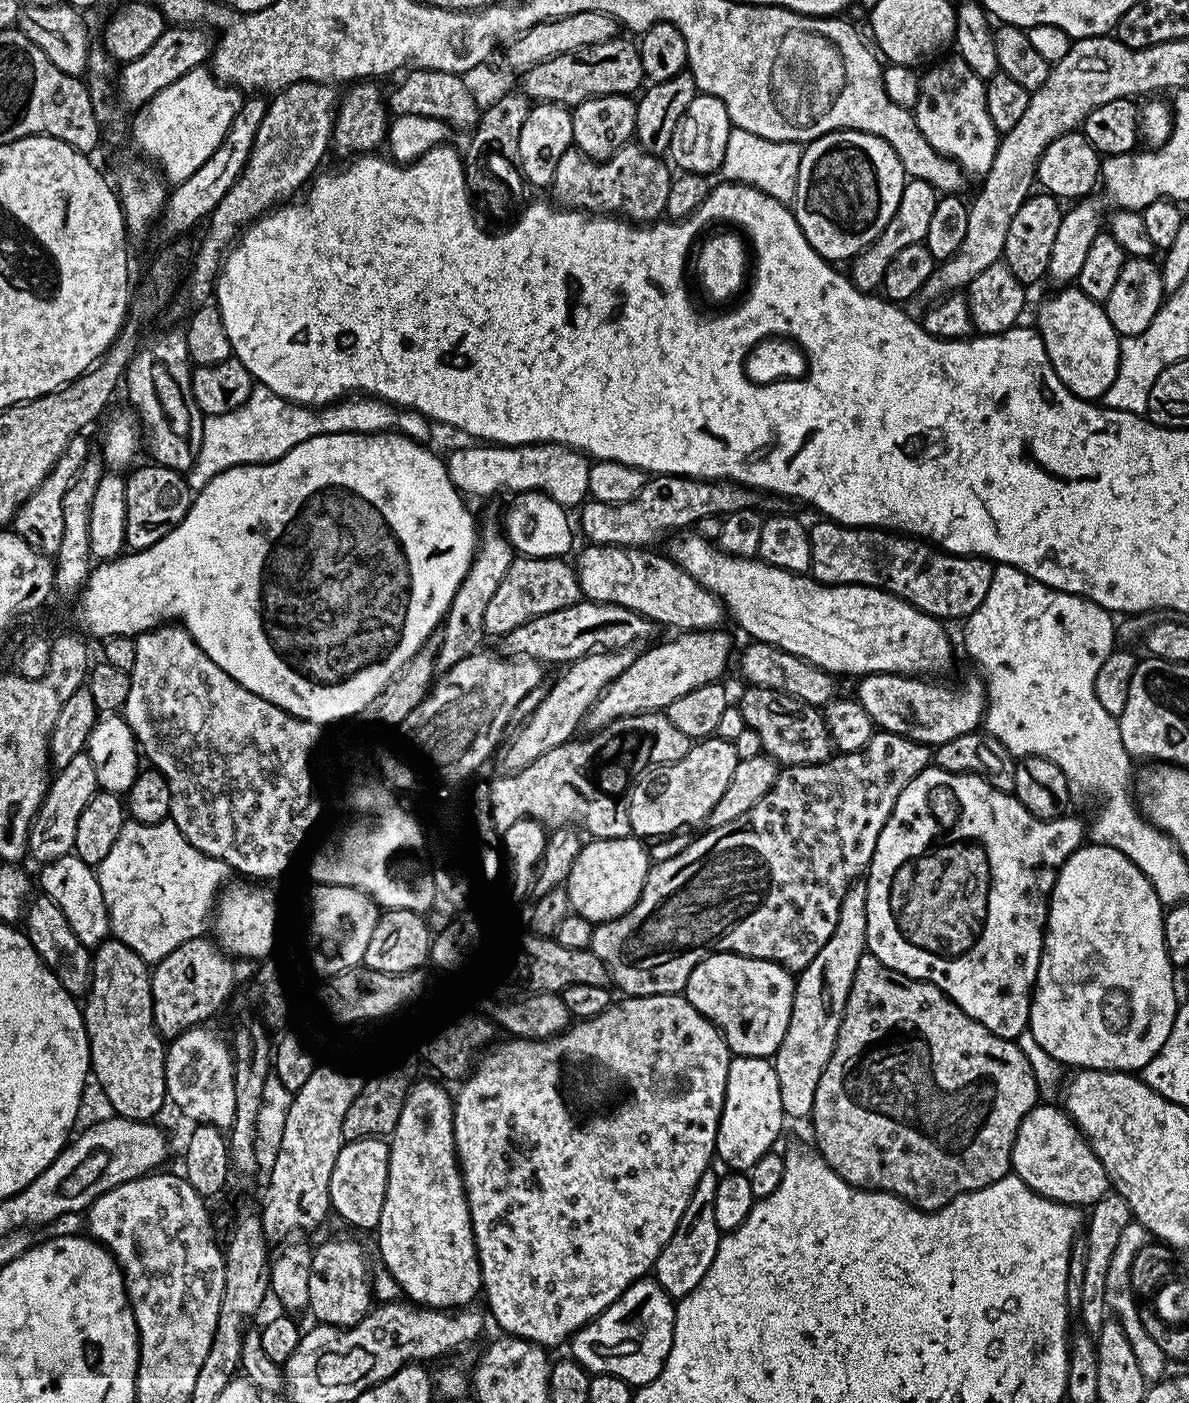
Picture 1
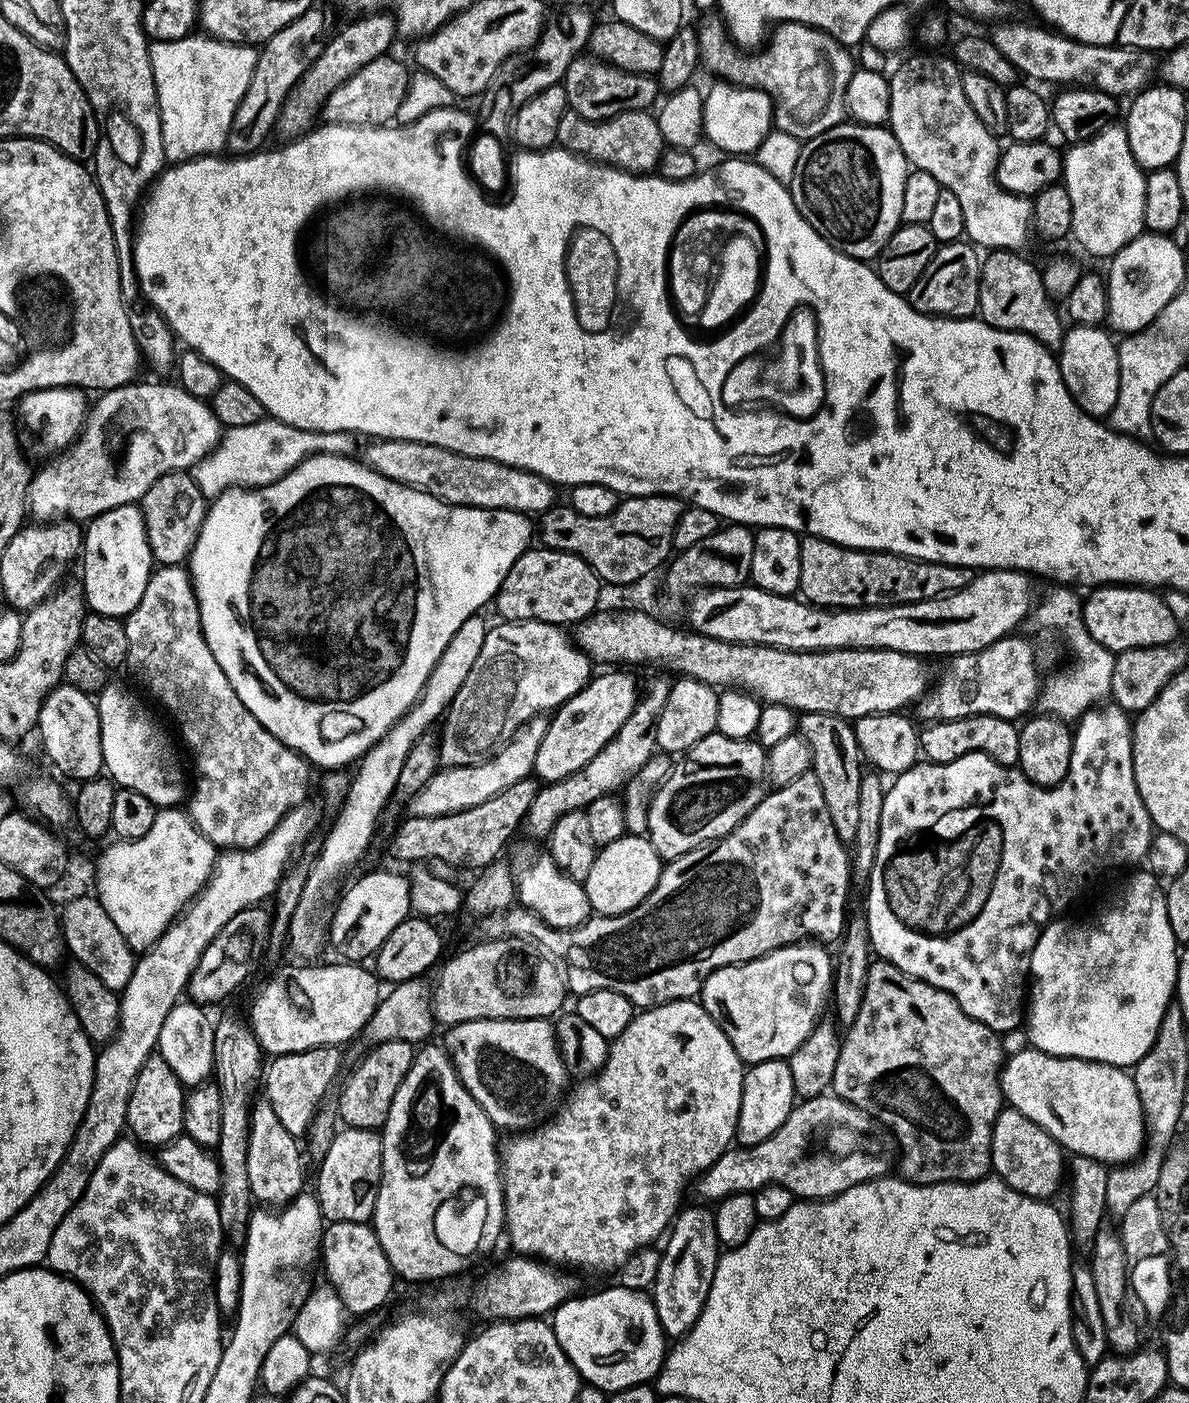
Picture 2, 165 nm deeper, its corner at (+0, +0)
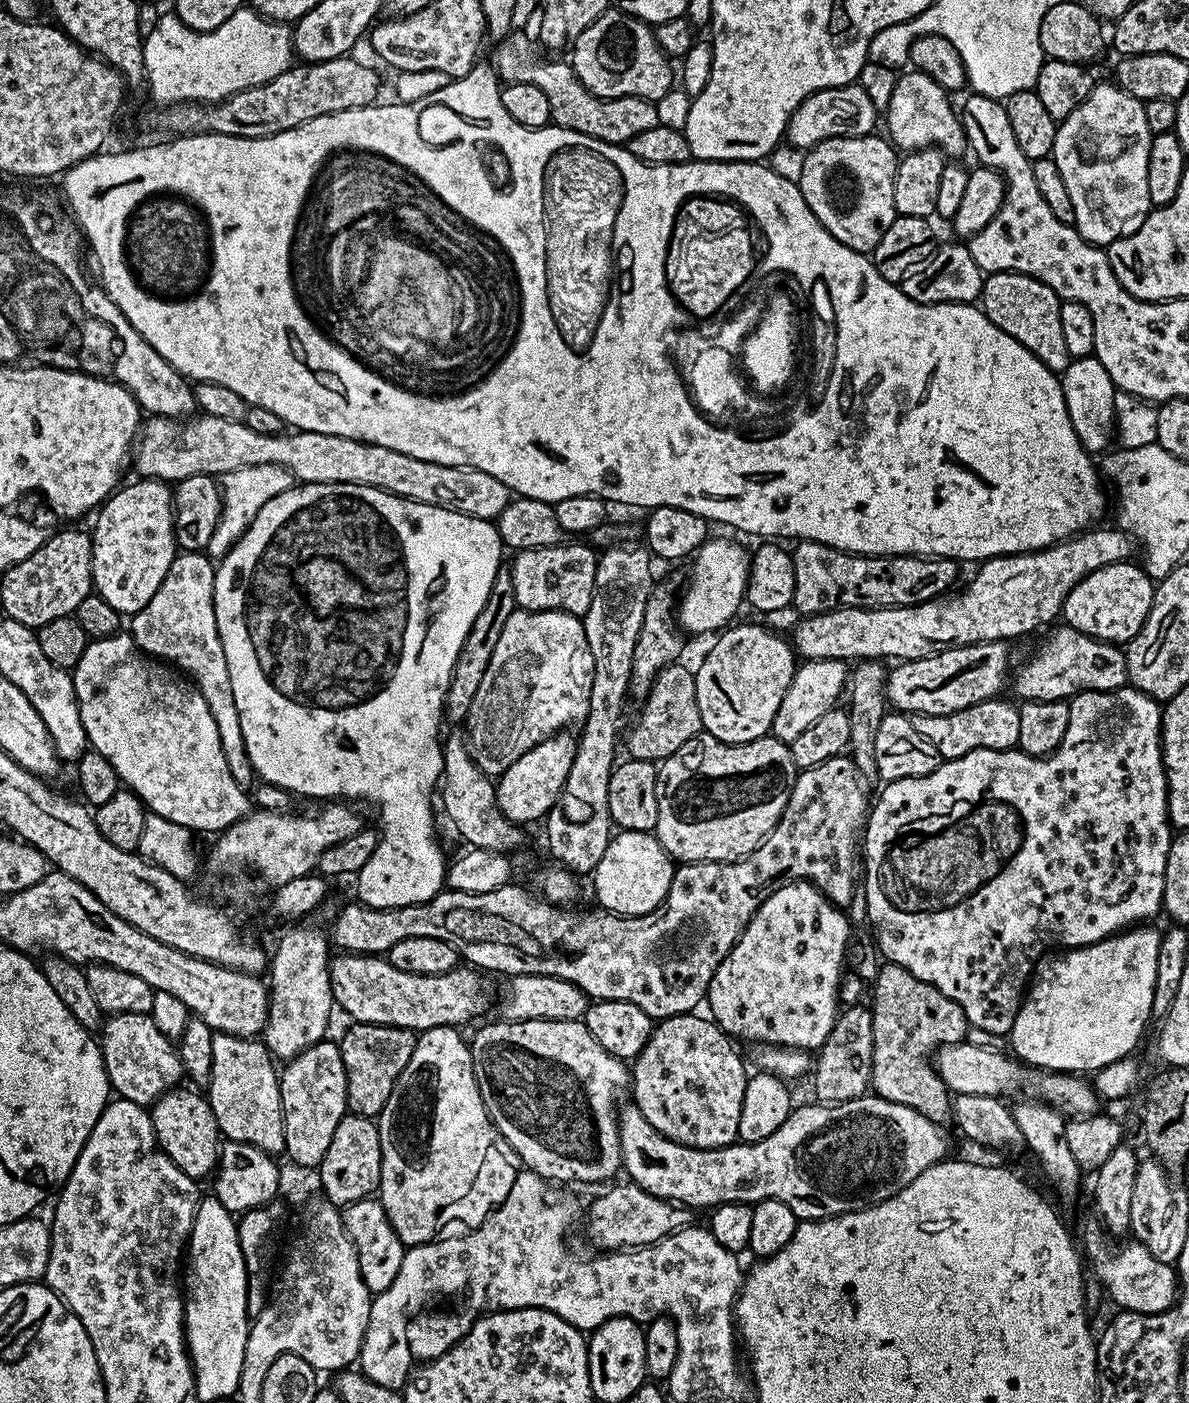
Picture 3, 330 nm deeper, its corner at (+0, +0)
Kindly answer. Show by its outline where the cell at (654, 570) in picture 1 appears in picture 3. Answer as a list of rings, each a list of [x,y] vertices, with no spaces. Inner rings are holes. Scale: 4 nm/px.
[[[1096,526],[1081,531],[1071,540],[1052,544],[1037,552],[1019,552],[1017,556],[995,556],[979,565],[976,577],[961,590],[957,596],[945,595],[943,598],[927,600],[921,604],[911,604],[905,608],[835,608],[833,612],[819,612],[817,616],[803,617],[800,625],[790,635],[795,651],[804,660],[842,660],[859,662],[880,660],[893,656],[893,661],[921,660],[947,648],[961,648],[971,644],[990,644],[993,642],[1012,642],[1015,636],[1024,636],[1043,624],[1051,625],[1052,619],[1061,615],[1064,599],[1094,570],[1102,566],[1123,564],[1131,561],[1134,540],[1127,532],[1115,526]]]

